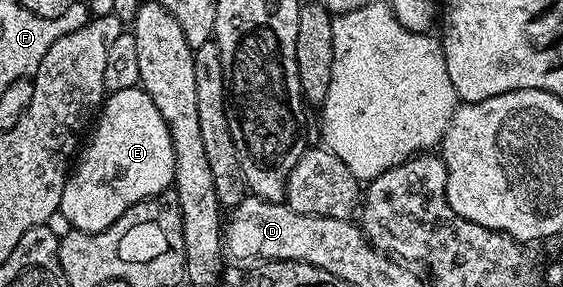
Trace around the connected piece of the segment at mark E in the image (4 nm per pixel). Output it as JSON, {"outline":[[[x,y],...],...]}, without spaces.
{"outline":[[[140,86],[111,91],[98,111],[91,134],[88,147],[79,151],[78,161],[65,177],[59,209],[73,230],[97,234],[110,228],[126,208],[169,189],[176,181],[176,165],[166,120]]]}

